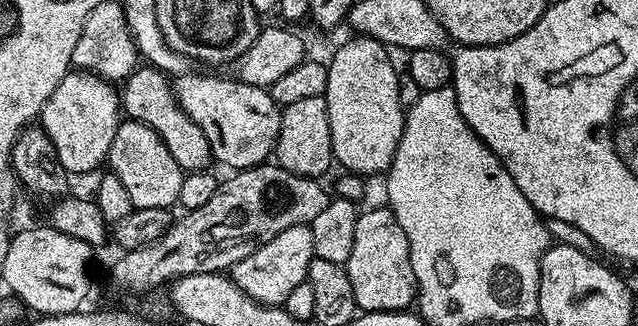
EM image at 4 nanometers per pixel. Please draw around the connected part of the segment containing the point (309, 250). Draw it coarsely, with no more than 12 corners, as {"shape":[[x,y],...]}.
{"shape":[[308,225],[288,227],[235,262],[259,304],[284,306],[307,280]]}

